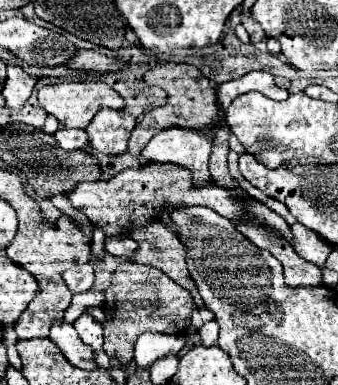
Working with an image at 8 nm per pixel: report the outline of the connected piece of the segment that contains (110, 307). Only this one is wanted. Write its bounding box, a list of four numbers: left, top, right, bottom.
[103,261,195,363]

